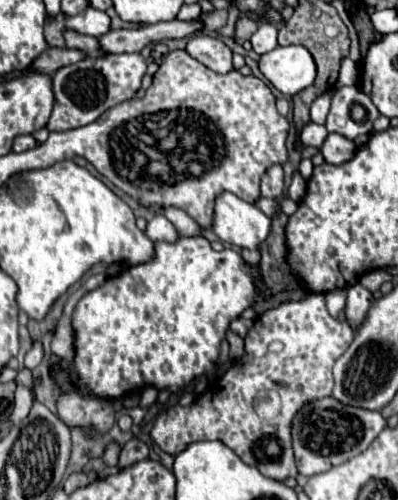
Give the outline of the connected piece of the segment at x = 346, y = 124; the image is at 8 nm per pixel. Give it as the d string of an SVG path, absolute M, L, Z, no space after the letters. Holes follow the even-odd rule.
M340 87L332 97L332 107L326 119L328 133L340 133L346 139L356 139L358 135L370 133L372 123L380 117L378 109L370 101L370 97L358 89L358 87ZM352 105L362 105L366 111L366 117L362 121L352 119Z

